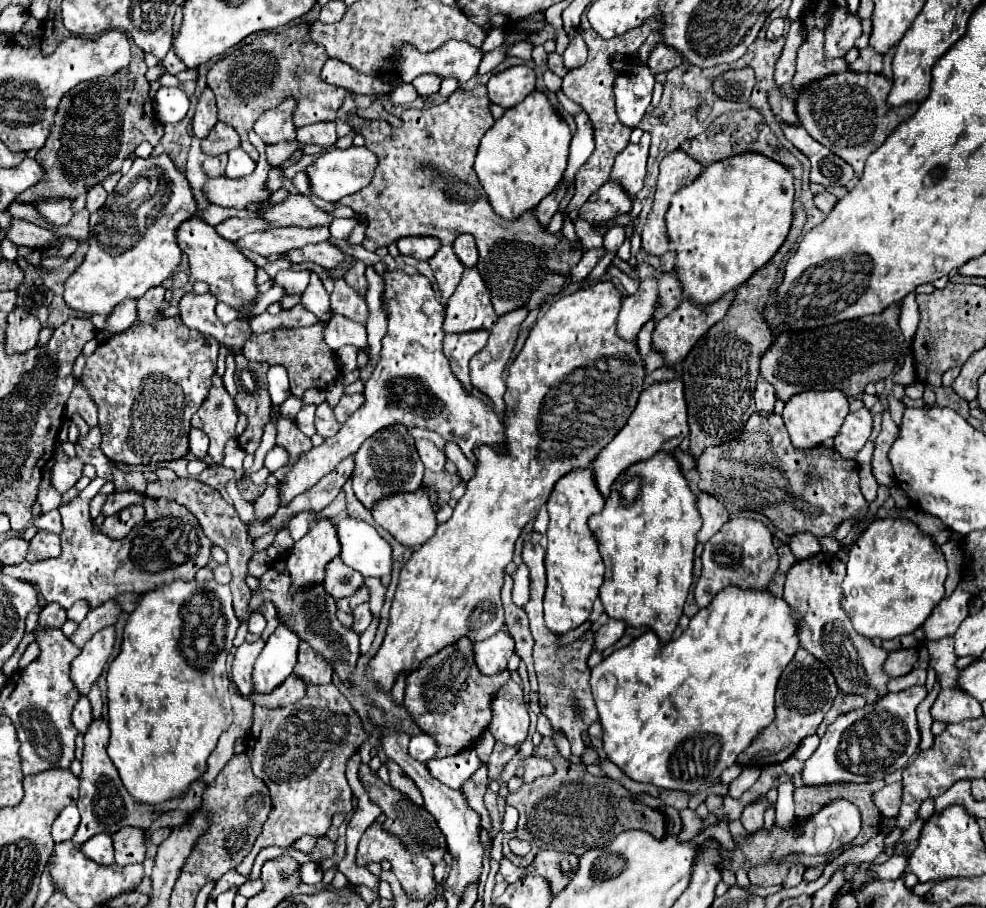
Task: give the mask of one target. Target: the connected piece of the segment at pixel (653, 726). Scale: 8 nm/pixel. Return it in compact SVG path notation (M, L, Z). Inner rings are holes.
M728 587L714 597L714 601L708 605L708 609L700 609L696 613L696 617L690 619L690 625L680 635L680 639L670 641L666 647L660 647L658 637L652 631L646 631L644 635L634 639L630 645L614 651L608 659L604 659L600 665L596 665L592 669L592 679L590 679L592 695L594 695L594 701L598 707L598 717L600 717L598 721L602 725L602 743L604 743L604 751L606 751L608 761L616 763L624 771L624 775L630 777L632 781L652 783L660 789L686 791L686 793L694 795L702 783L716 783L720 779L720 773L726 767L730 767L732 763L736 763L736 757L754 741L758 731L768 727L774 721L774 691L776 691L778 677L782 675L784 667L788 665L788 661L794 657L794 653L798 649L796 631L798 631L798 627L792 621L790 605L784 599L772 597L770 591L756 593L754 589L742 591L736 587Z

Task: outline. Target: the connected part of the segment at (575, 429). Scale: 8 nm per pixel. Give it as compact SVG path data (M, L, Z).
M602 281L602 283L596 283L596 285L590 285L586 289L580 289L572 295L564 295L556 301L550 303L548 311L538 317L538 321L534 323L534 327L530 329L528 333L528 339L522 347L522 351L518 353L518 357L512 361L512 365L508 367L508 377L506 377L506 395L504 395L504 401L506 401L506 417L504 417L504 429L506 429L506 445L504 445L504 451L506 455L496 455L492 453L492 449L488 447L480 447L476 449L476 457L478 457L478 463L476 463L476 477L472 481L468 481L468 489L466 489L466 495L458 501L458 505L454 507L454 515L438 525L438 531L432 539L428 539L420 549L416 549L410 557L410 561L402 567L400 571L400 583L398 583L398 589L396 589L396 595L394 595L394 601L392 601L392 607L390 607L390 621L388 621L388 629L386 629L386 637L378 649L378 653L368 661L366 665L366 677L368 681L376 683L376 687L380 691L390 691L398 679L398 675L404 671L406 675L410 675L412 671L416 671L420 667L420 663L428 657L432 657L434 653L438 653L440 649L448 647L448 645L454 645L458 643L462 637L468 637L470 641L482 641L490 635L494 635L496 631L500 631L504 627L504 609L500 605L500 585L502 585L502 575L504 575L504 569L506 565L512 561L512 553L514 553L514 541L518 539L518 535L522 533L524 525L534 519L540 511L540 507L548 501L556 481L560 477L564 477L566 473L574 471L574 469L586 469L592 459L616 437L616 433L626 425L630 413L634 411L636 403L638 403L638 397L642 393L642 383L644 383L644 363L642 363L642 357L638 355L638 349L636 349L636 343L628 345L628 341L620 341L620 337L616 337L616 317L618 317L618 311L620 311L620 301L622 301L622 295L620 291L608 283L608 281Z

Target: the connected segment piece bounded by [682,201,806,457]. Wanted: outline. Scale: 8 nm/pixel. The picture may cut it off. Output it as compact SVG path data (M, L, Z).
M794 203L794 221L788 233L786 243L780 247L776 257L760 267L744 285L736 289L736 297L724 319L714 323L708 333L694 345L688 357L682 363L682 381L684 381L684 397L688 403L688 425L690 425L690 453L700 457L700 453L710 445L722 445L724 441L732 441L732 437L740 435L750 415L756 411L754 407L754 389L760 371L760 359L768 351L772 343L772 333L764 323L760 313L762 305L766 305L770 297L770 289L776 281L780 261L790 251L788 247L796 243L802 227L806 223L804 207Z

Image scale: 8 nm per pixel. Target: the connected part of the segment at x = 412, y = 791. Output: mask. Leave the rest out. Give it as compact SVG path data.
M388 761L388 773L390 773L390 781L392 787L396 787L400 793L404 793L414 805L424 805L420 791L416 789L416 785L412 785L412 781L408 781L408 775L400 769L400 765L396 765L394 761Z

